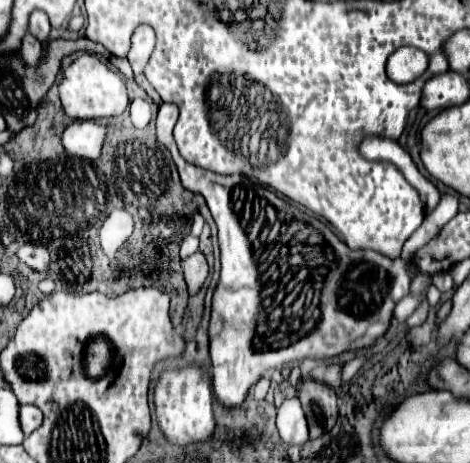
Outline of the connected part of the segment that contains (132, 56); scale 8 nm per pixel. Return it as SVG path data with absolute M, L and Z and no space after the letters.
M139 25L131 37L131 49L127 53L127 59L135 71L135 75L139 75L145 67L145 63L149 61L151 53L155 47L155 31L149 25Z

